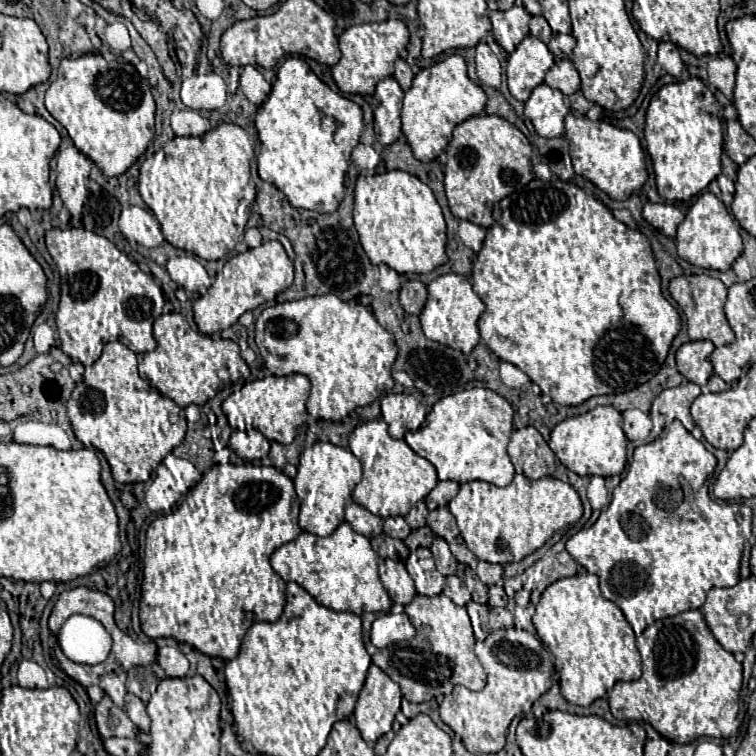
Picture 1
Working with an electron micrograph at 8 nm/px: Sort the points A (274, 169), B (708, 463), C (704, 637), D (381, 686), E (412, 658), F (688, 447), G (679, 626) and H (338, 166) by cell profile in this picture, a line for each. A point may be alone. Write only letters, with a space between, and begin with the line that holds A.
A H
B F
C G
D
E

